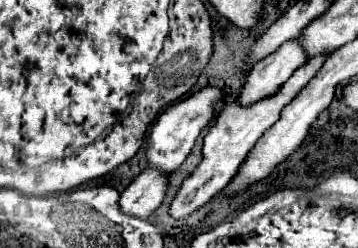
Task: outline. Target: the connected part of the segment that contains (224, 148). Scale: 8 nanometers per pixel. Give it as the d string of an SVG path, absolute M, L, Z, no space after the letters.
M316 55L310 57L302 67L298 67L292 77L270 97L264 97L252 105L226 105L220 113L220 117L216 119L216 123L210 127L208 135L204 137L204 147L202 147L202 163L194 169L194 173L182 183L180 191L176 193L172 205L170 205L170 215L174 219L186 217L192 211L196 211L198 207L202 207L204 203L208 203L214 195L218 195L236 175L238 167L242 165L242 161L246 159L246 155L252 151L252 147L256 145L256 141L276 123L276 119L280 119L280 113L284 109L284 105L288 105L296 93L300 93L300 89L304 89L304 85L322 69L324 61L328 59L328 55Z

